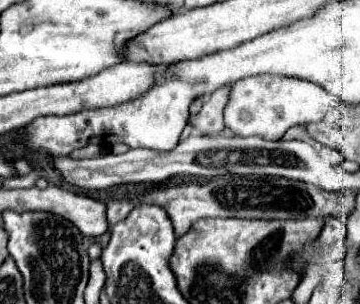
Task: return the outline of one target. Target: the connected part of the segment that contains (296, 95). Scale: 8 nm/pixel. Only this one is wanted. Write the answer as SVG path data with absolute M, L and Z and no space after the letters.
M273 74L243 78L231 86L231 100L225 108L225 124L241 138L259 136L265 140L279 140L291 126L321 120L331 102L333 96L327 90L307 80L279 78Z

